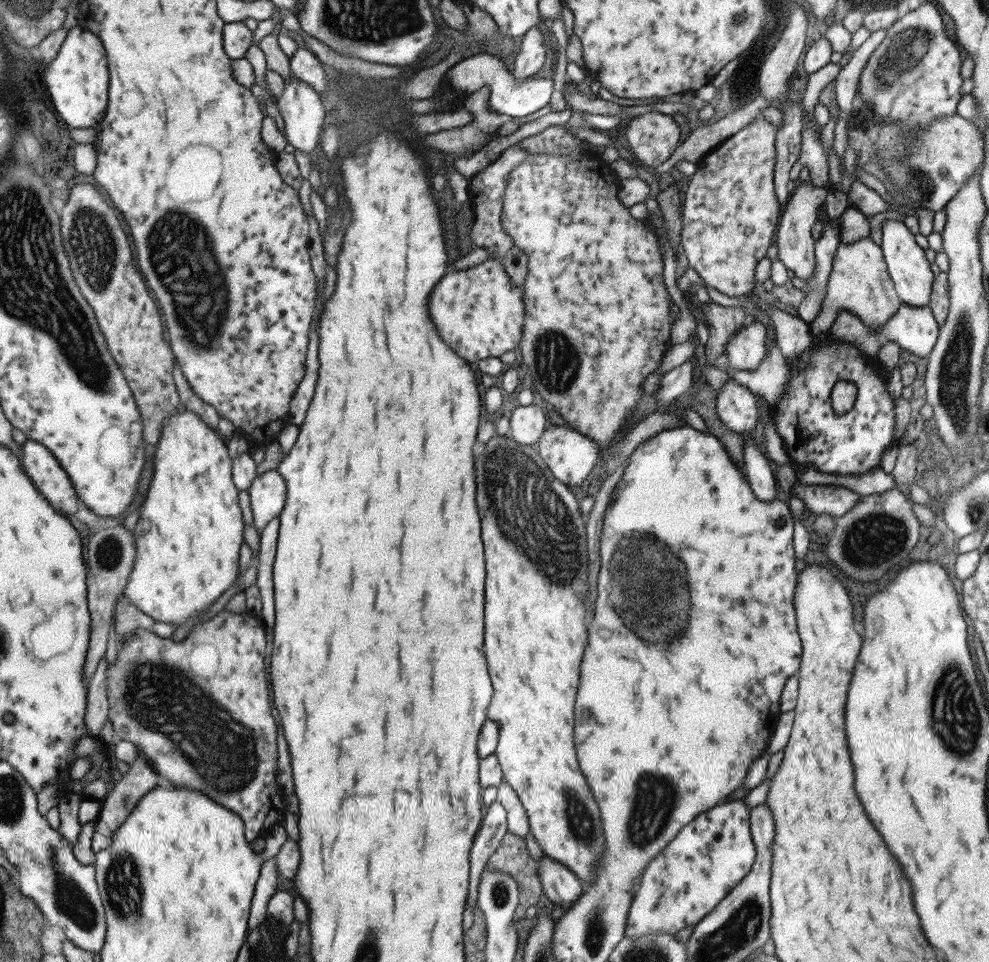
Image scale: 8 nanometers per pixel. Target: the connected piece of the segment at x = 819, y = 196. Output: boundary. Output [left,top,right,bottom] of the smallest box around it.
[774,180,826,281]

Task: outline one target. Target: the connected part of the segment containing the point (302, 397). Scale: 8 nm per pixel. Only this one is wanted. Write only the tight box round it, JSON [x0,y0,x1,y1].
[289,286,325,427]

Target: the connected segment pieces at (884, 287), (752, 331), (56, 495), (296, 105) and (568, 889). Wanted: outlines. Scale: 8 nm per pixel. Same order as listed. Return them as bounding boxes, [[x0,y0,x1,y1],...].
[[809,237,901,335],[724,321,766,371],[21,439,77,515],[275,74,323,159],[536,856,583,910]]

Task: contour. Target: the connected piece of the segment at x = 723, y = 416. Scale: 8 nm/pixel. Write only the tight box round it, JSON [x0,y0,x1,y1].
[715,379,758,433]

